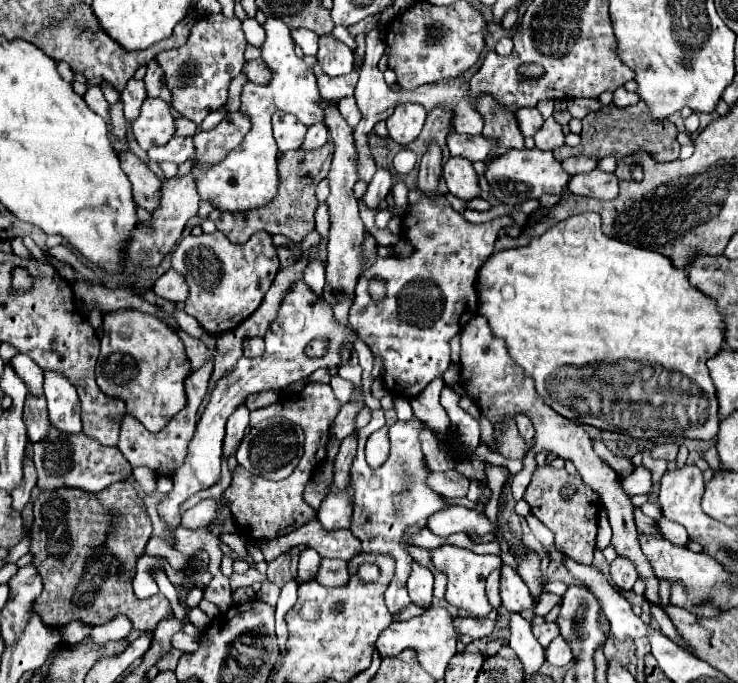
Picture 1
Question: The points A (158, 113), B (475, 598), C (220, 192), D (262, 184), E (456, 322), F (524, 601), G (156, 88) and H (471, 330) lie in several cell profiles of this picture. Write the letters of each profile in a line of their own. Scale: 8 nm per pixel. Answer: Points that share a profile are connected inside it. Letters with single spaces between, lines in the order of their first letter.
A
B
C D
E
F
G
H

